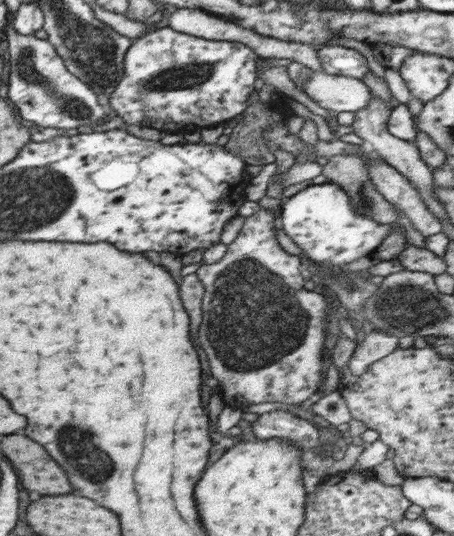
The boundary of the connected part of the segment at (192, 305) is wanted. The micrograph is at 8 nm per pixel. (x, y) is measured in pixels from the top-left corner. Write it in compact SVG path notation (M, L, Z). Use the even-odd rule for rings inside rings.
M194 272L183 277L179 289L182 303L186 307L185 311L190 319L190 329L192 329L190 335L194 339L196 333L198 333L200 323L202 323L201 301L204 297L205 287L200 281L197 272Z

